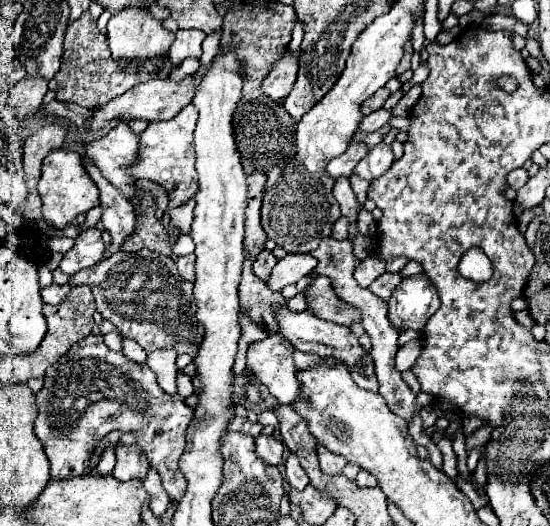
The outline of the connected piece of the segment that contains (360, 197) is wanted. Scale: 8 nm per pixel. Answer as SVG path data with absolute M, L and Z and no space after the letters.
M351 175L351 187L353 187L355 197L359 201L359 209L363 209L363 203L367 199L367 187L369 187L369 183L365 179L359 179L357 175Z

